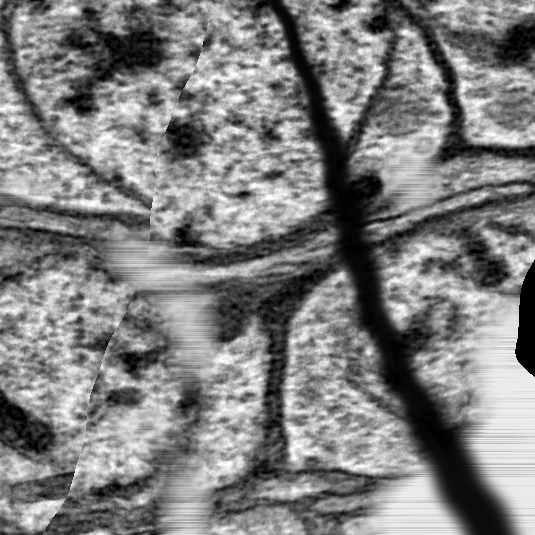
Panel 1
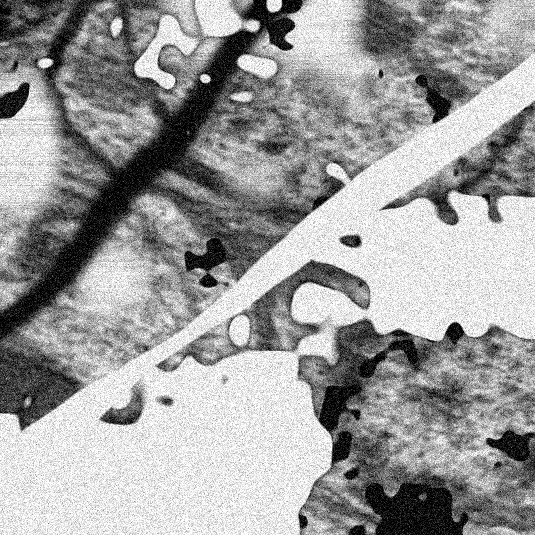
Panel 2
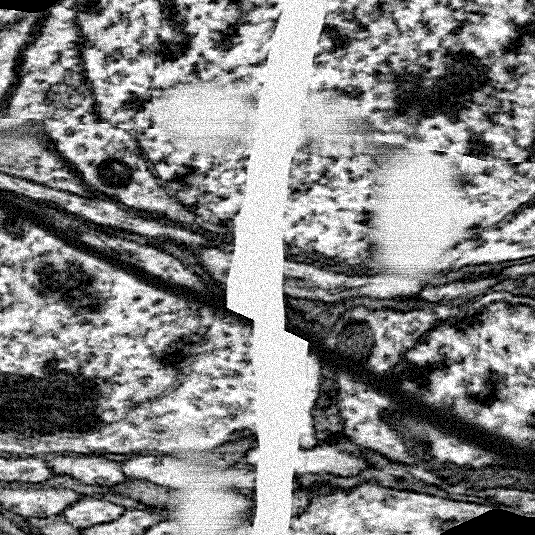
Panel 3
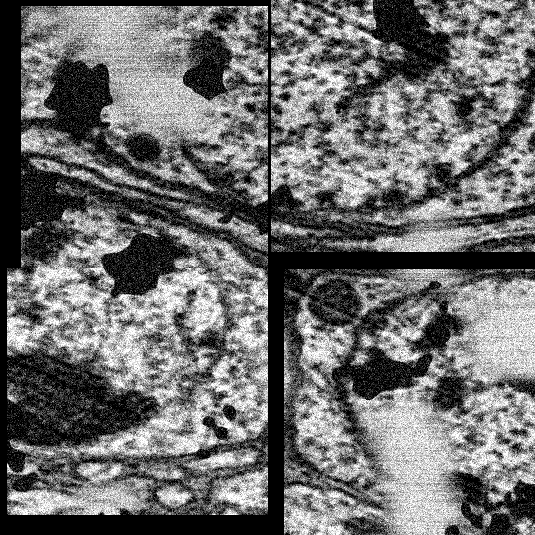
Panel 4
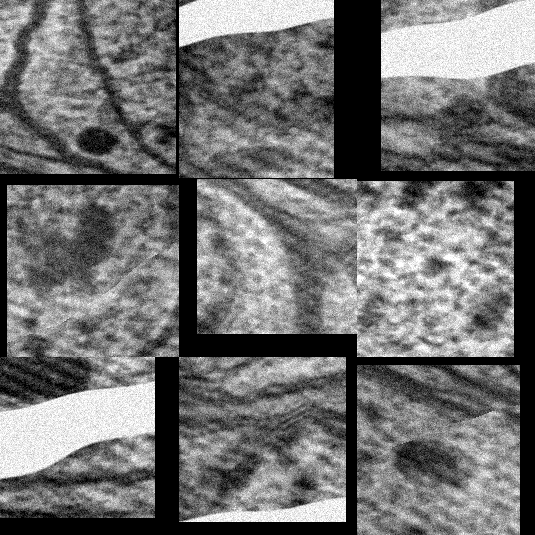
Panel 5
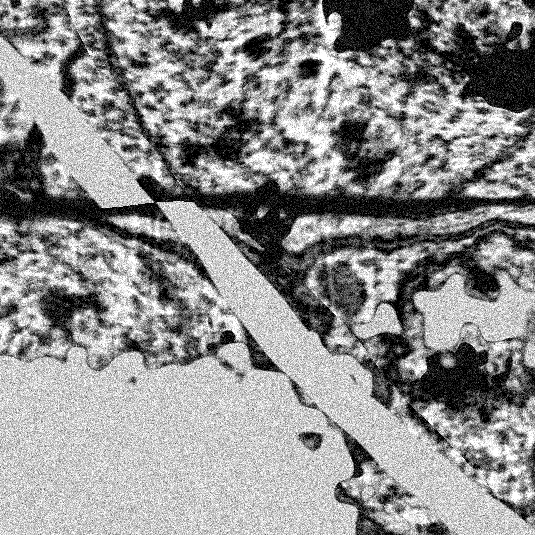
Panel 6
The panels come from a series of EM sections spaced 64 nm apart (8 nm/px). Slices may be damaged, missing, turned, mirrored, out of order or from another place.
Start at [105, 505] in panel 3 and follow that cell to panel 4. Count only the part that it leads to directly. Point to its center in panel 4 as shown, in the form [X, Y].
[25, 504]

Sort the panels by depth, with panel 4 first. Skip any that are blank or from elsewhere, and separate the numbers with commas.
4, 2, 1, 3, 5, 6

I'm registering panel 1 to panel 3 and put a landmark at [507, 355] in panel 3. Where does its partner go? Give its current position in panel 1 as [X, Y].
[61, 309]

